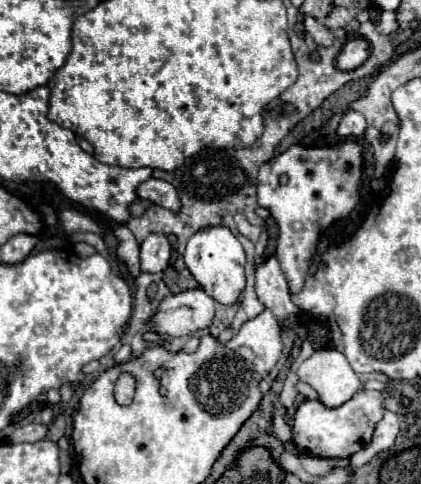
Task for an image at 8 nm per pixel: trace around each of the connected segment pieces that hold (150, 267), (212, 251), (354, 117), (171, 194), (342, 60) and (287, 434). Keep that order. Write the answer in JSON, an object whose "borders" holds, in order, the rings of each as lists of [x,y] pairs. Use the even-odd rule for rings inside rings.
{"borders":[[[[149,235],[141,245],[139,245],[139,259],[141,259],[141,271],[145,273],[161,273],[171,259],[171,243],[167,241],[165,235]]],[[[215,225],[195,233],[183,253],[185,267],[195,277],[197,285],[221,305],[235,305],[245,289],[245,251],[239,239],[225,225]]],[[[351,109],[351,111],[343,113],[339,127],[337,127],[337,135],[343,137],[343,139],[363,139],[365,127],[367,127],[365,117]]],[[[147,179],[147,181],[143,181],[137,187],[137,197],[147,199],[147,201],[151,201],[155,205],[167,207],[171,211],[179,211],[179,207],[181,207],[175,187],[171,183],[167,183],[167,181],[161,181],[161,179]]],[[[353,39],[353,45],[343,45],[337,57],[337,67],[343,71],[351,71],[359,67],[367,57],[369,57],[369,43],[365,39]]],[[[281,413],[273,415],[273,425],[271,425],[273,435],[281,441],[281,443],[293,443],[291,439],[291,427],[285,423],[285,419],[281,417]]]]}

